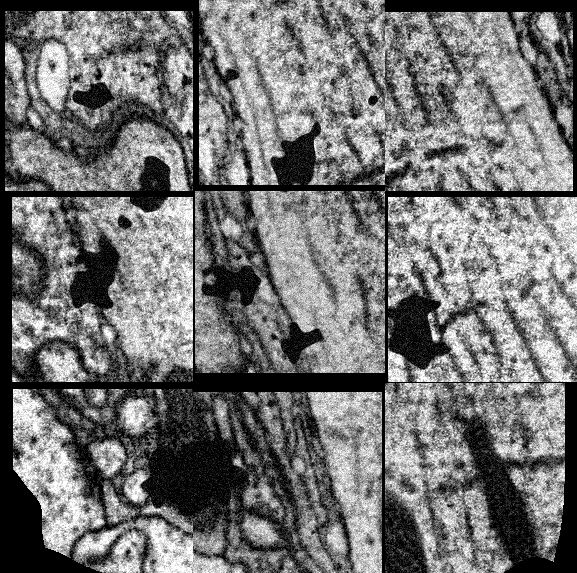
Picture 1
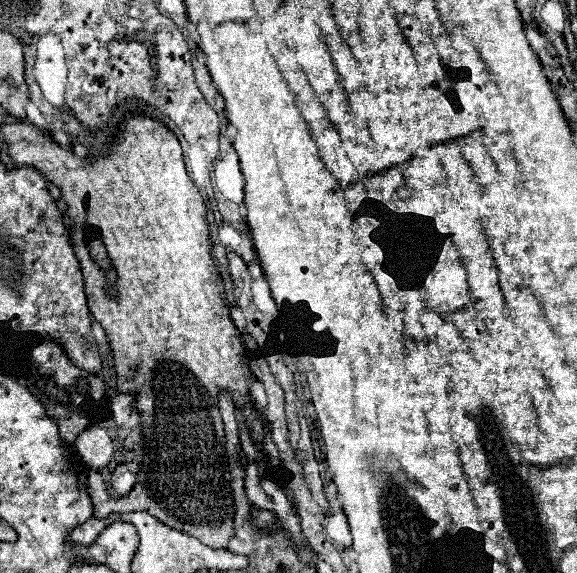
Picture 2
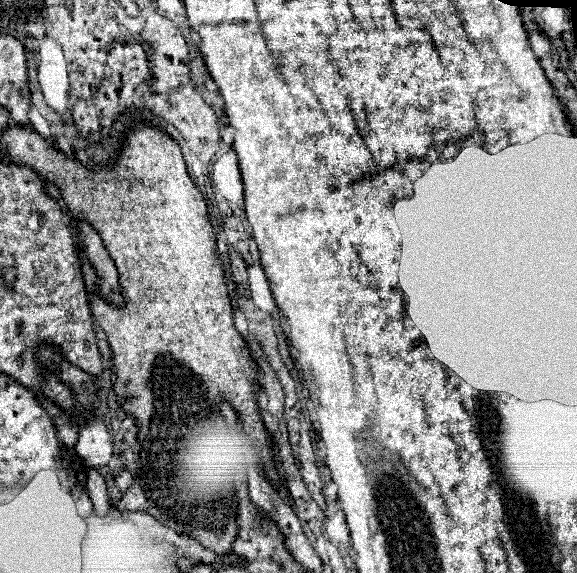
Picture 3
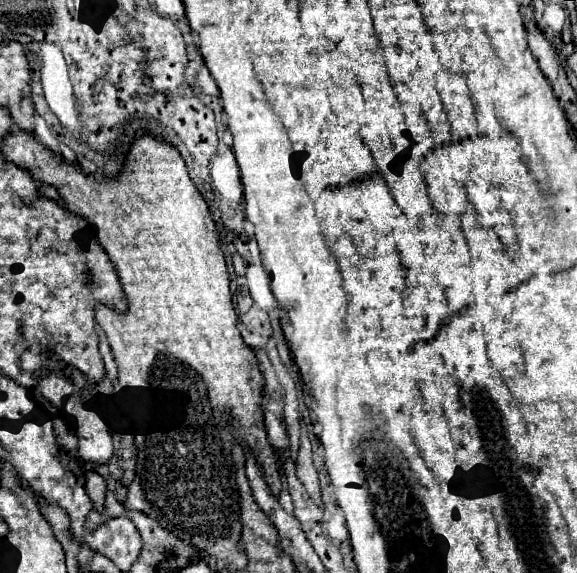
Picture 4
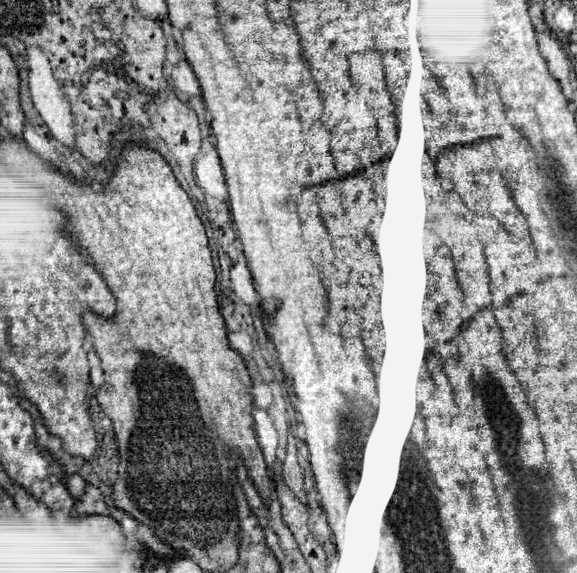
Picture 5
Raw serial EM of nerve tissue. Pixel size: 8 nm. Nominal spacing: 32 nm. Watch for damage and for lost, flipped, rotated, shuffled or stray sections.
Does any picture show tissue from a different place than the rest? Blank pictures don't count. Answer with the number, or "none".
none

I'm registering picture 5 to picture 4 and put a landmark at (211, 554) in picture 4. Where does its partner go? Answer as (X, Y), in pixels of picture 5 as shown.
(203, 553)

